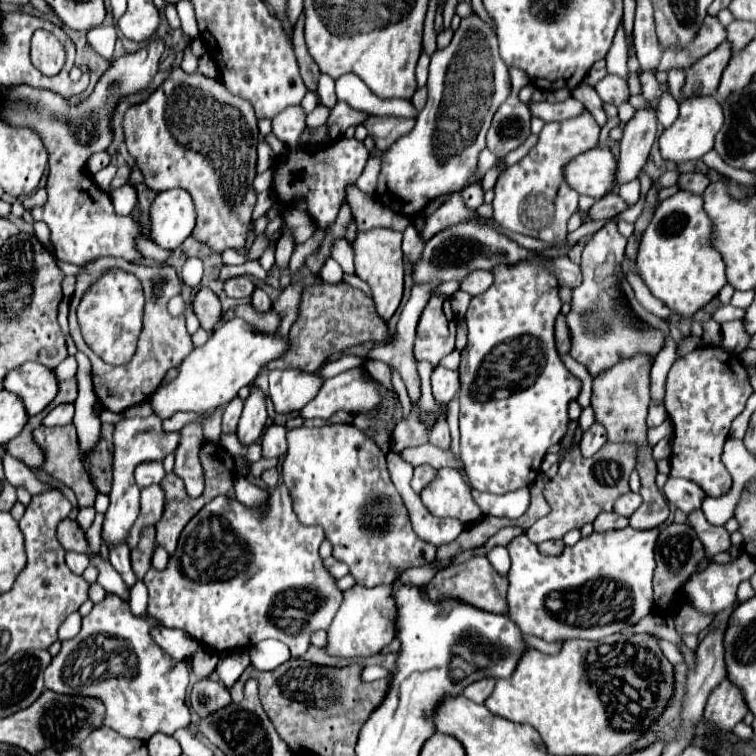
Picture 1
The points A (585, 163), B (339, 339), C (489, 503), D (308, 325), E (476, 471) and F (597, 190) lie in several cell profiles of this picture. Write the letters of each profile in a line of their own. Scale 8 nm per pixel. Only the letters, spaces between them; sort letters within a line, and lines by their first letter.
A F
B D
C
E

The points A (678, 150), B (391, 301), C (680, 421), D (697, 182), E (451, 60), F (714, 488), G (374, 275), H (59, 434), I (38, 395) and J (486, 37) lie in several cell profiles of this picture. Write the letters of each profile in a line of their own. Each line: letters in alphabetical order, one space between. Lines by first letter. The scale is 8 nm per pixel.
A
B G
C F
D
E J
H
I

